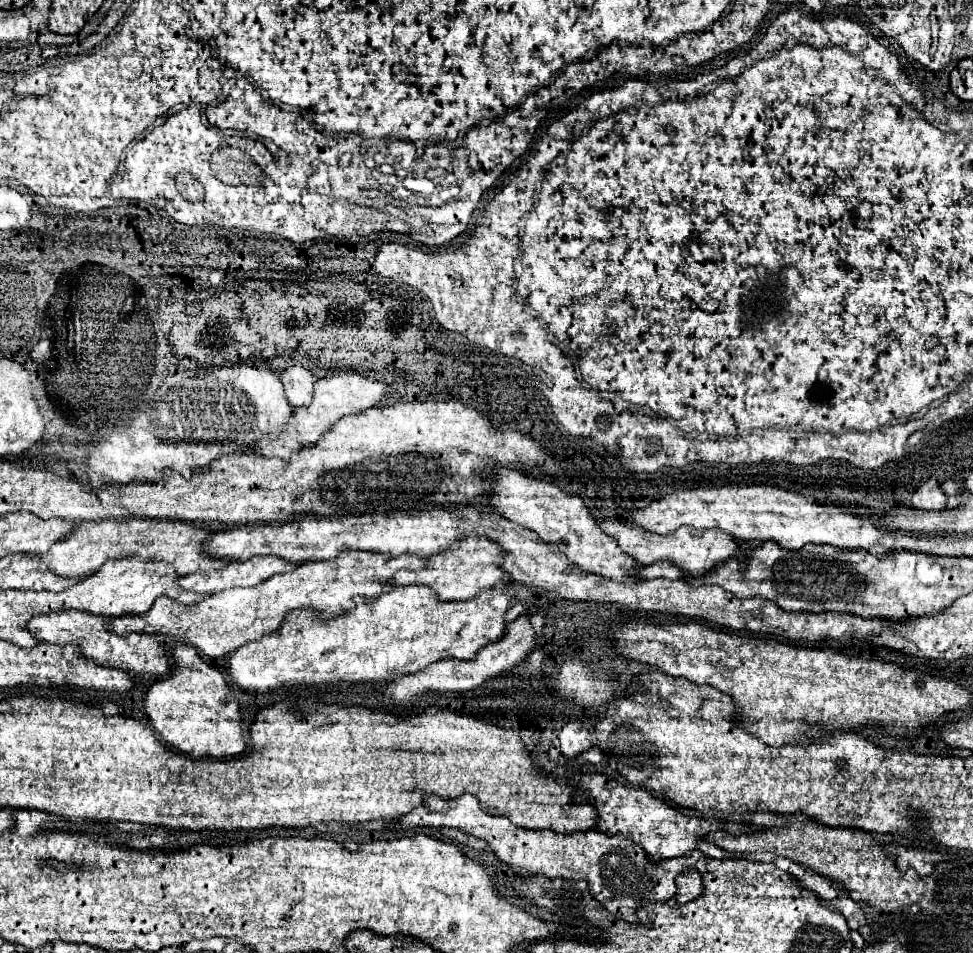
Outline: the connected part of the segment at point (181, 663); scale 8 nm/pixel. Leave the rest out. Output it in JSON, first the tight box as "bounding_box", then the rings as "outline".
{"bounding_box":[143,642,245,758],"outline":[[[177,642],[171,650],[173,668],[175,672],[169,674],[169,678],[155,682],[143,702],[143,708],[147,712],[147,718],[151,720],[153,728],[159,732],[159,736],[179,748],[181,752],[193,756],[193,758],[225,758],[239,756],[245,752],[245,738],[243,738],[243,720],[239,714],[238,694],[233,692],[225,681],[223,674],[219,672],[216,665],[206,662],[197,654],[197,650],[189,644]]]}

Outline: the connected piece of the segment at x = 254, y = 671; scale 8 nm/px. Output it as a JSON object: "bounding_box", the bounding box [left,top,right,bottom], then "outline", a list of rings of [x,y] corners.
{"bounding_box":[229,586,509,692],"outline":[[[399,586],[399,588],[391,588],[389,592],[385,592],[383,596],[375,596],[375,600],[357,600],[355,608],[351,608],[351,612],[343,612],[339,616],[333,616],[329,620],[321,620],[321,612],[311,612],[309,608],[299,608],[299,612],[291,612],[291,616],[287,616],[287,620],[283,620],[283,624],[279,626],[279,630],[263,636],[261,640],[255,642],[247,642],[241,648],[237,648],[235,652],[229,654],[229,674],[231,678],[243,688],[243,690],[253,690],[253,692],[269,692],[273,688],[285,686],[285,684],[329,684],[329,682],[363,682],[363,680],[397,680],[403,674],[415,674],[423,668],[427,668],[433,662],[445,660],[445,658],[459,658],[459,660],[473,660],[479,652],[479,648],[483,648],[489,642],[495,642],[503,636],[505,630],[505,622],[503,622],[503,614],[509,608],[509,598],[503,590],[499,588],[491,588],[487,592],[479,592],[477,598],[465,600],[465,602],[439,602],[435,600],[435,594],[431,592],[429,586]]]}

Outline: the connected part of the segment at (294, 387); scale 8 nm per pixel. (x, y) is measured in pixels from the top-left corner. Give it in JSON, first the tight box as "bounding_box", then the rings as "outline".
{"bounding_box":[279,364,315,406],"outline":[[[295,364],[295,366],[285,368],[279,376],[283,380],[283,388],[285,388],[285,394],[287,394],[287,402],[291,406],[305,406],[305,404],[311,402],[315,376],[307,368]]]}

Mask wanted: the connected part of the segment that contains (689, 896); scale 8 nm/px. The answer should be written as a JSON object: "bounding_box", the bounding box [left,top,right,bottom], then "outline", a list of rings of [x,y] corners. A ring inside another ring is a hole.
{"bounding_box":[675,871,703,906],"outline":[[[684,871],[676,877],[677,892],[675,894],[677,904],[680,906],[694,900],[703,890],[701,877],[697,871]]]}

